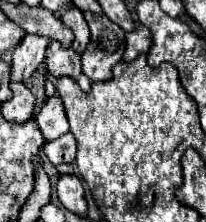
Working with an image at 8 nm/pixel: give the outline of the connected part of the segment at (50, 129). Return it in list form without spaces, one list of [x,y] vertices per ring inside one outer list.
[[[50,97],[46,105],[40,109],[40,113],[34,117],[36,125],[42,131],[42,137],[46,141],[58,139],[60,135],[68,133],[68,119],[64,115],[64,107],[60,103],[60,97]]]

